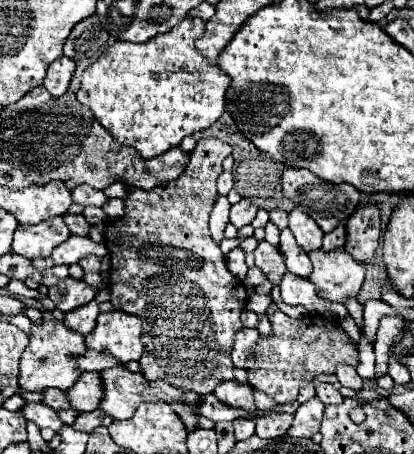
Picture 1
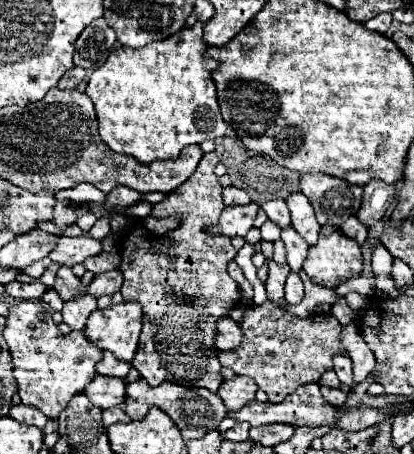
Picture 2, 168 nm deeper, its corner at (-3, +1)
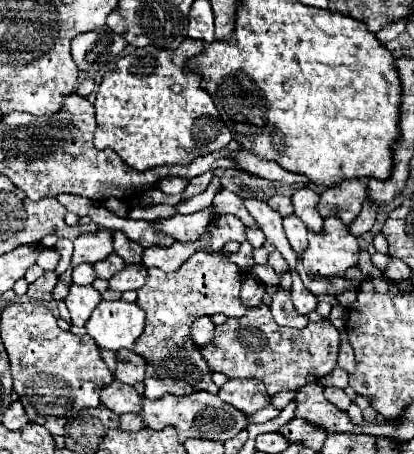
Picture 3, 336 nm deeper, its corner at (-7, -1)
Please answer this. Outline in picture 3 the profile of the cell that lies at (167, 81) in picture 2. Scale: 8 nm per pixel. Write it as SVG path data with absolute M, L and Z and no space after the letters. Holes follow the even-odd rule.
M155 46L135 48L131 54L121 58L115 68L103 76L97 90L95 148L113 148L119 158L135 170L149 170L161 164L191 164L199 156L225 148L233 140L233 134L227 130L227 126L223 126L211 96L199 86L201 78L193 72L183 72L185 62L187 52L159 50Z

